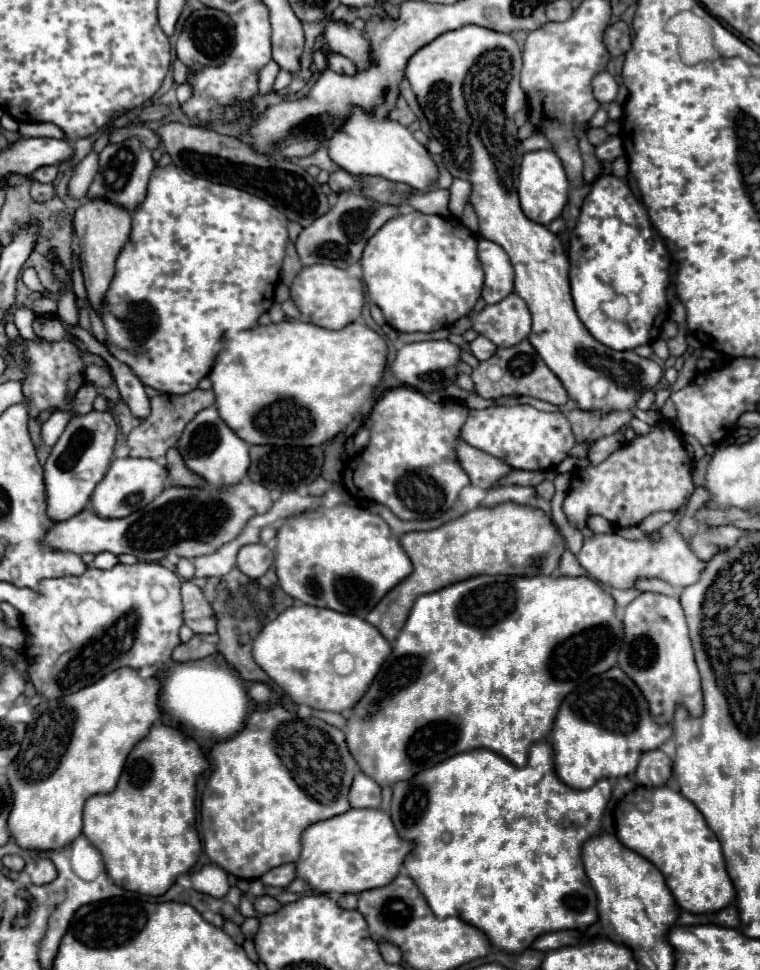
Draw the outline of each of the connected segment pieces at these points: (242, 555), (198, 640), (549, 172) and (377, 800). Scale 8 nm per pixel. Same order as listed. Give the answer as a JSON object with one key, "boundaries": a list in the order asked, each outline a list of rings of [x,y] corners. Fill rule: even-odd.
{"boundaries":[[[[262,543],[244,545],[238,551],[238,569],[252,579],[262,577],[272,563],[274,563],[274,553]]],[[[194,635],[188,643],[180,643],[172,651],[172,659],[178,663],[184,663],[184,661],[210,657],[218,651],[218,641],[220,641],[218,635]]],[[[550,149],[530,151],[524,155],[522,167],[520,167],[518,195],[520,195],[520,205],[522,205],[524,215],[528,219],[532,219],[534,223],[548,225],[562,213],[562,209],[568,201],[568,177],[566,177],[560,157],[554,151],[550,151]]],[[[358,771],[350,787],[350,805],[374,809],[374,807],[380,807],[380,803],[382,803],[382,787],[376,785],[372,777]]]]}

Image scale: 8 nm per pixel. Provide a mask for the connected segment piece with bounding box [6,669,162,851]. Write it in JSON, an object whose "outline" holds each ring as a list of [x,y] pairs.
{"outline":[[[116,669],[100,681],[70,693],[68,697],[42,701],[36,709],[36,721],[28,725],[20,755],[8,765],[6,775],[14,793],[8,827],[16,843],[24,849],[62,849],[82,833],[82,807],[84,801],[98,793],[110,793],[122,773],[128,753],[142,741],[152,723],[160,719],[158,709],[160,681],[156,677],[140,677],[136,669]]]}

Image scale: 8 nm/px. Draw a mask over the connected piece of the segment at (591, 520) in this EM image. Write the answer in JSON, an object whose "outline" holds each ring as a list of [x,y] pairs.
{"outline":[[[592,515],[592,517],[588,517],[588,527],[590,527],[594,533],[610,533],[610,531],[614,531],[612,523],[606,521],[606,519],[600,517],[600,515]]]}

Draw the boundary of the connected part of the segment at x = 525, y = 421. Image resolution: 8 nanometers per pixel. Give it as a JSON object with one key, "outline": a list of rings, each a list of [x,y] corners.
{"outline":[[[498,405],[488,409],[470,409],[460,437],[468,445],[502,459],[512,469],[526,471],[556,467],[568,457],[576,441],[568,419],[560,411],[544,413],[534,409],[532,405]]]}

